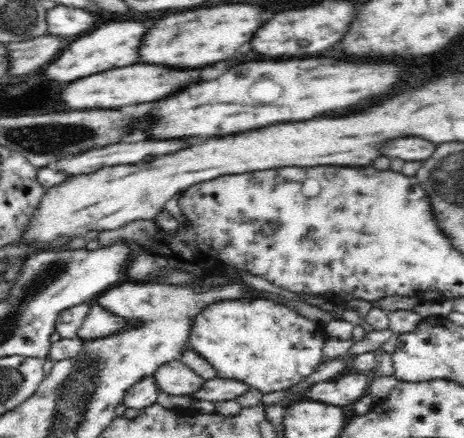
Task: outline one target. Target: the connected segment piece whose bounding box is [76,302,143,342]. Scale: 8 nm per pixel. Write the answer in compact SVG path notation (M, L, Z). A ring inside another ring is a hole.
M91 302L90 305L91 311L86 316L76 336L82 342L103 339L143 325L141 322L126 320L123 316L106 310L98 302Z

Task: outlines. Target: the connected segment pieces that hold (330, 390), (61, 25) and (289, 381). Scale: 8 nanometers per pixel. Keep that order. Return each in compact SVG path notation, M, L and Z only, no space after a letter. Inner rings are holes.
M350 372L335 381L317 382L305 390L301 398L312 399L334 406L354 404L367 394L369 380L366 375Z
M56 5L48 9L48 34L54 36L80 36L96 26L96 16L91 11L76 7Z
M260 297L226 298L204 307L194 318L189 343L208 360L224 378L246 382L260 392L278 392L299 385L323 363L323 344L328 337L321 324L276 301Z

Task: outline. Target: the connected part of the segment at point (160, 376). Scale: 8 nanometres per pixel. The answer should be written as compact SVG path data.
M180 359L163 364L153 374L153 377L161 392L166 392L172 396L193 396L206 382Z

